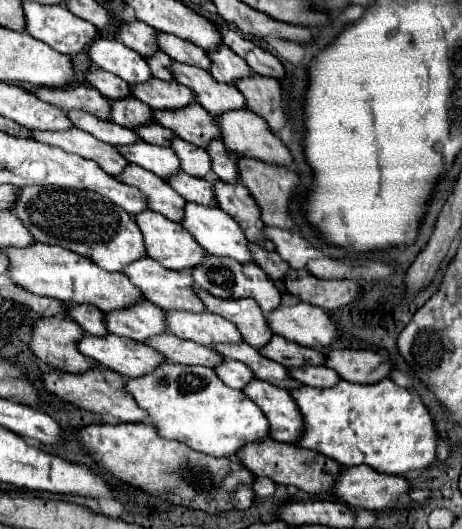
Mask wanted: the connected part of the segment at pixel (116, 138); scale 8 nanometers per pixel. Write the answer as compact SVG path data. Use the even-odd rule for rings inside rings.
M67 111L67 117L75 127L79 127L81 131L93 135L95 139L99 139L103 143L119 147L119 145L131 145L131 143L139 141L135 131L131 131L127 127L119 127L111 121L91 117L89 113L83 113L83 111Z

